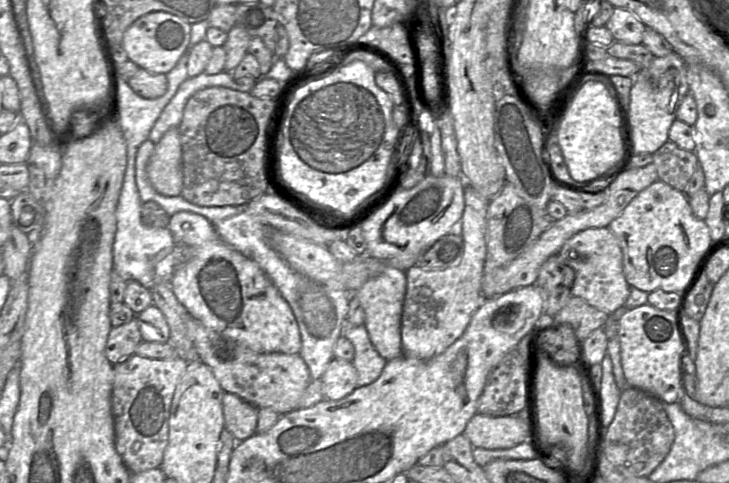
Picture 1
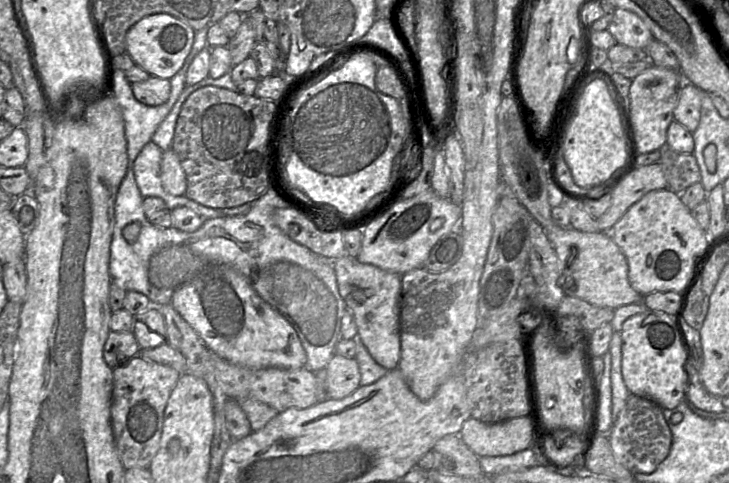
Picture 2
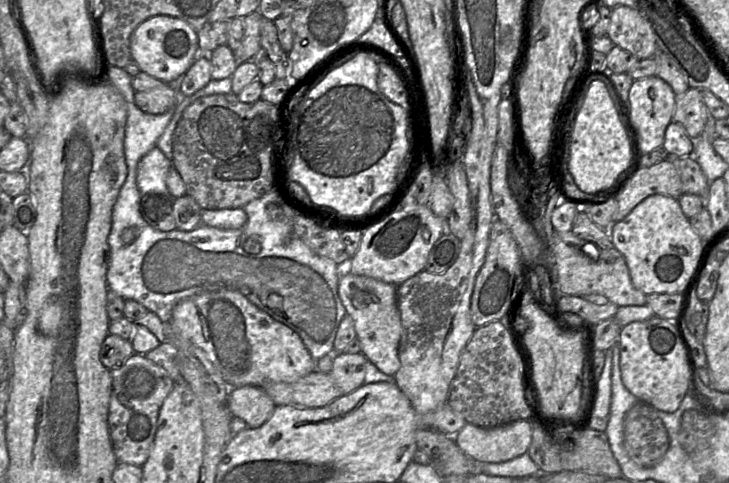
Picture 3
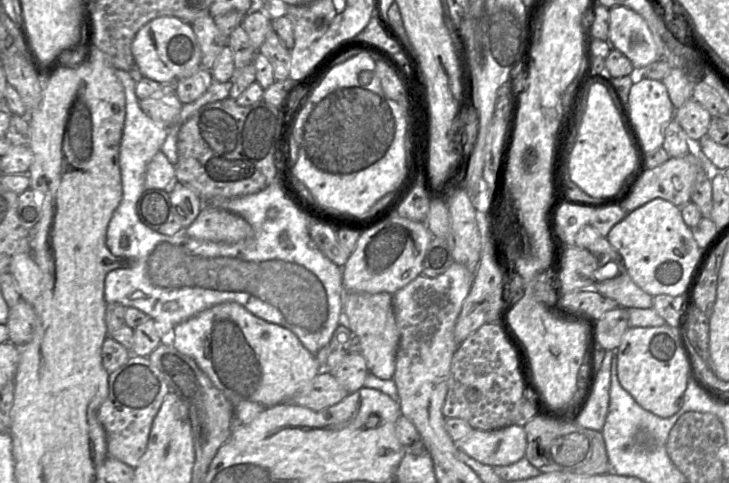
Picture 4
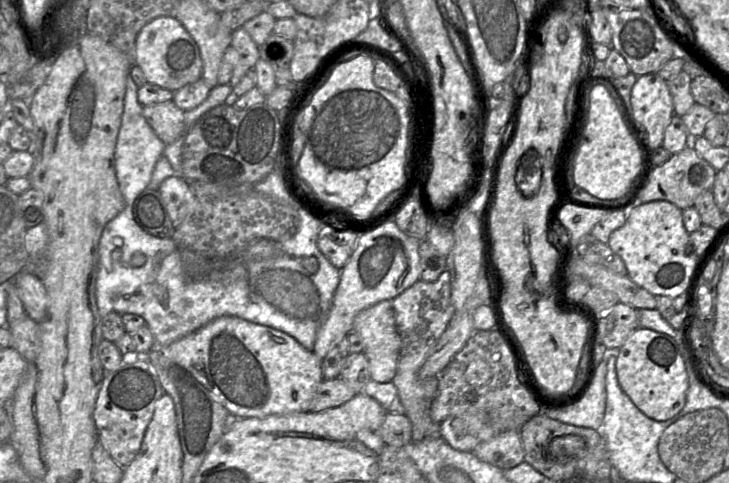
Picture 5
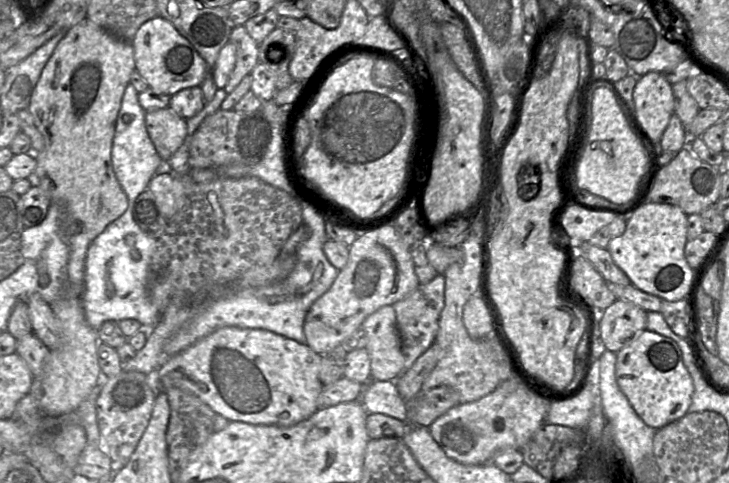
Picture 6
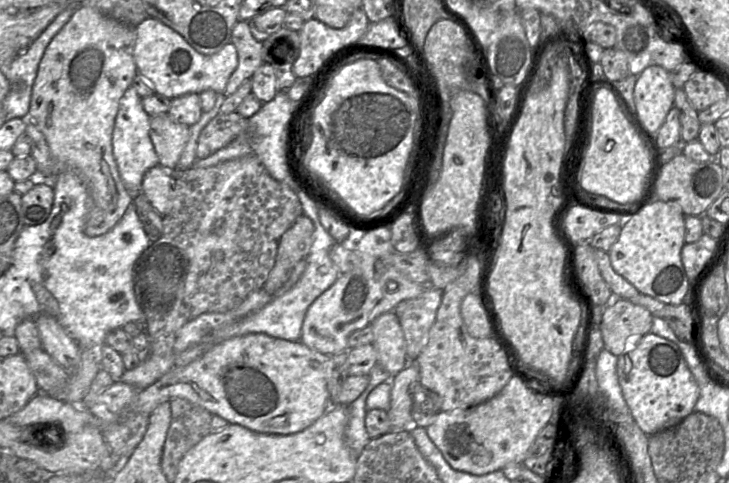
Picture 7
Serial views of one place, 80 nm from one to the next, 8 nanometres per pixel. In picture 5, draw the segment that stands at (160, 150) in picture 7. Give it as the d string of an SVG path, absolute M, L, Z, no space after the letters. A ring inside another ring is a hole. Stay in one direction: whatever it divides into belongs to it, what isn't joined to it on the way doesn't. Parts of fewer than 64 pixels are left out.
M173 100L143 106L143 115L165 145L176 141L184 132L184 111Z

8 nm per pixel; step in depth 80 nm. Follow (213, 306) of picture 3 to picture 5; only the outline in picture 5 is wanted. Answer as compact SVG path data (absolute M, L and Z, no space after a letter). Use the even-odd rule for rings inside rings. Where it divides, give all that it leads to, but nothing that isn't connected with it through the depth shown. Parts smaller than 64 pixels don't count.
M222 316L164 348L167 356L187 369L213 398L237 418L265 418L308 412L323 381L322 360L292 336L235 316Z

